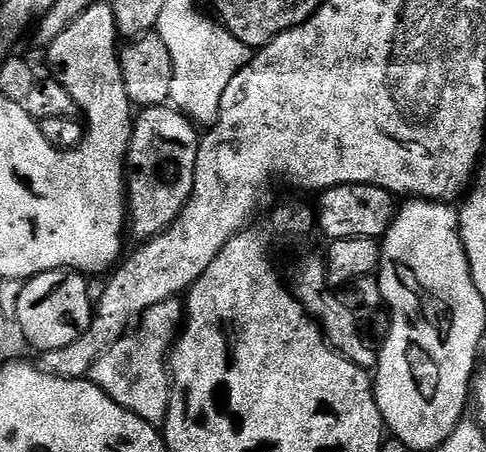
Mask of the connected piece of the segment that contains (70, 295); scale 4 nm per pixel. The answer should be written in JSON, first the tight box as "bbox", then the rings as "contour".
{"bbox":[17,270,93,354],"contour":[[[60,270],[42,272],[26,281],[17,301],[17,328],[39,354],[61,350],[69,342],[77,342],[93,319],[93,292],[87,289],[88,277],[82,272]]]}

